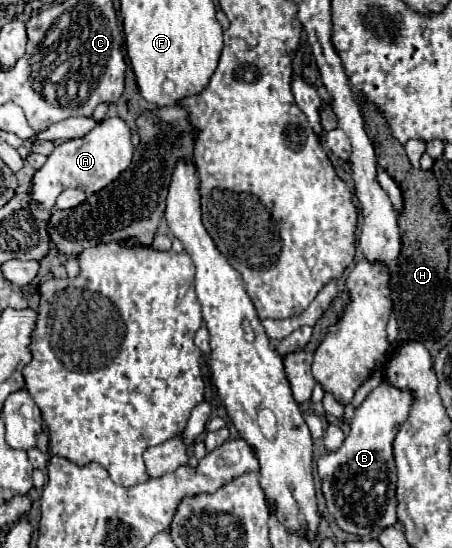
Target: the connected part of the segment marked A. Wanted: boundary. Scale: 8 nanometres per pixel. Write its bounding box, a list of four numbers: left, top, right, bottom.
[30,117,134,209]

